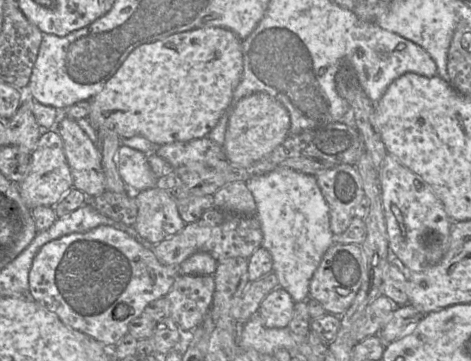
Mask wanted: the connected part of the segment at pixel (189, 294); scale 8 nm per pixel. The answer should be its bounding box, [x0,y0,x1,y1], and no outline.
[166,274,215,332]

